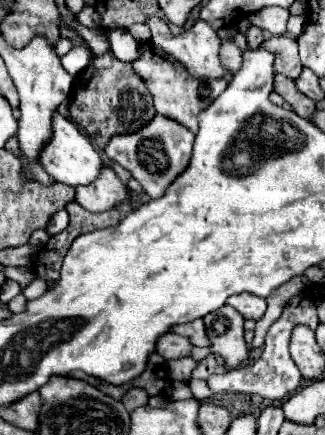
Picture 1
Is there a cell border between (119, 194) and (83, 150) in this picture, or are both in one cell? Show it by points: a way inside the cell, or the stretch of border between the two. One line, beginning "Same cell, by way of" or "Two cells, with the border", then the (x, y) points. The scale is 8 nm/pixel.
Two cells, with the border (75, 187), (91, 184), (98, 177), (100, 168), (107, 163)

